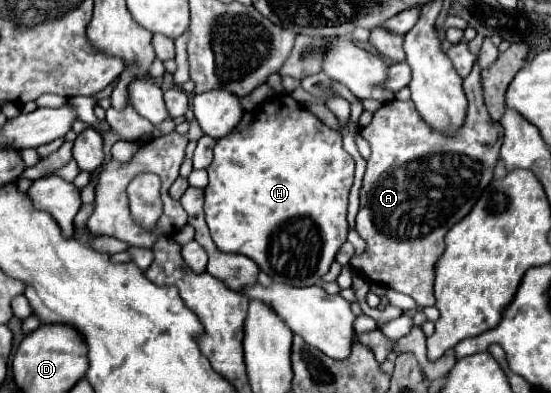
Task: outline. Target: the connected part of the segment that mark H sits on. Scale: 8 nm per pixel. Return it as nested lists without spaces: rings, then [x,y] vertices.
[[[268,99],[242,131],[232,131],[216,141],[214,161],[208,167],[210,183],[204,189],[204,213],[210,235],[220,251],[250,257],[272,281],[306,287],[316,285],[328,273],[338,249],[346,241],[346,207],[354,183],[354,159],[342,149],[342,135],[338,131],[326,127],[300,103],[290,101],[294,99]]]

